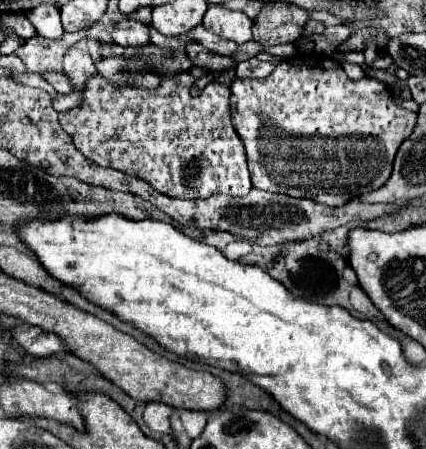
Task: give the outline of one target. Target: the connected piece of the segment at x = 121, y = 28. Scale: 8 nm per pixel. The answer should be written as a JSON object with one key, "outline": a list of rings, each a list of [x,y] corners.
{"outline":[[[124,18],[112,28],[112,40],[120,46],[146,46],[148,40],[148,26],[130,18]]]}

